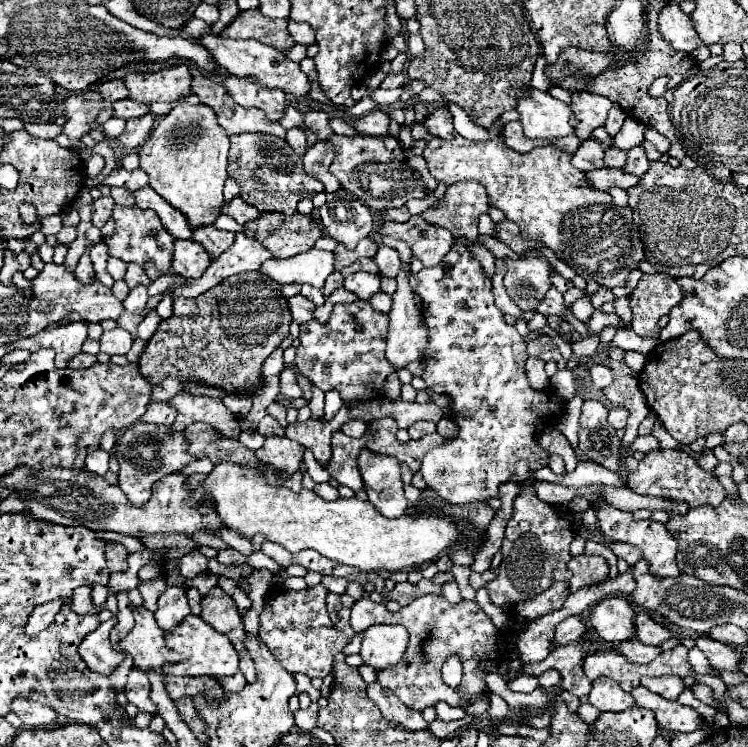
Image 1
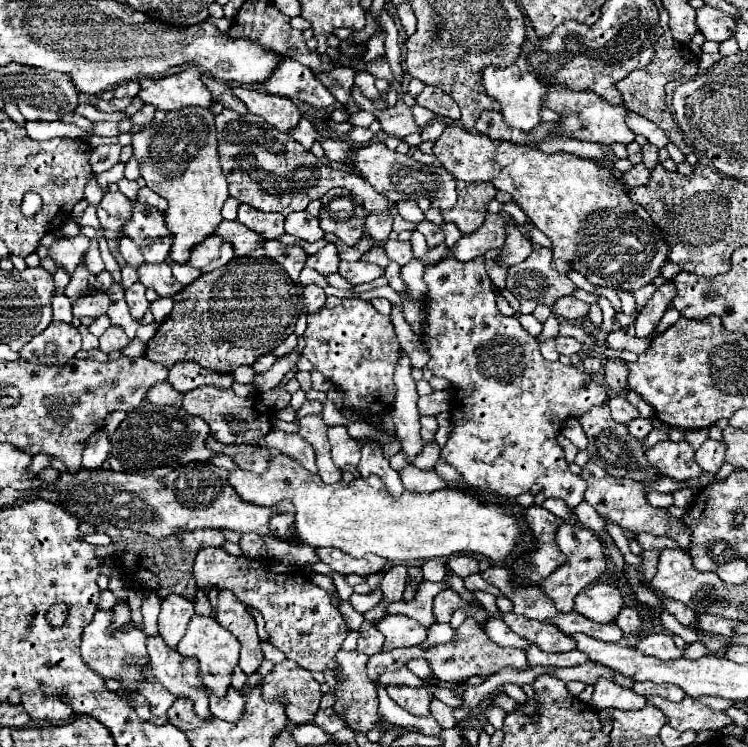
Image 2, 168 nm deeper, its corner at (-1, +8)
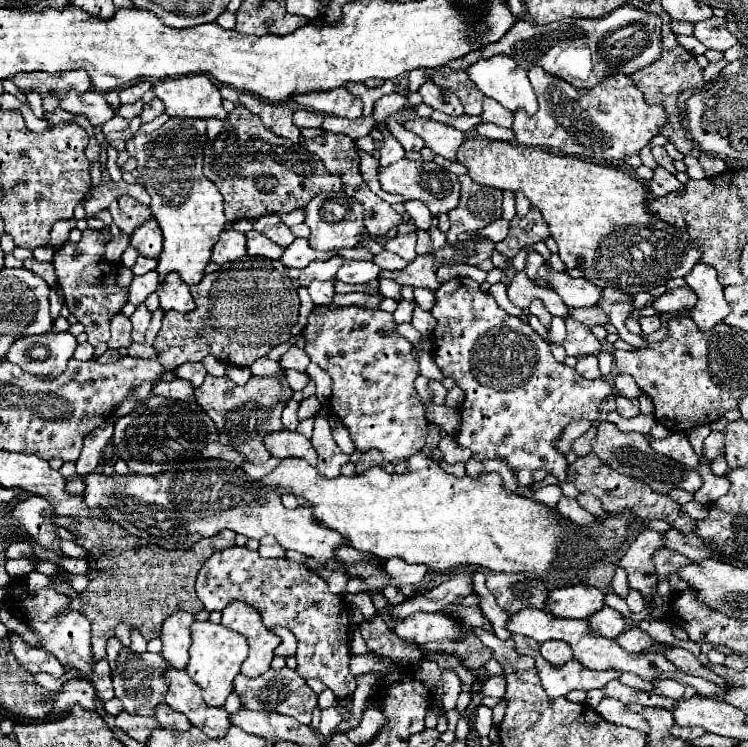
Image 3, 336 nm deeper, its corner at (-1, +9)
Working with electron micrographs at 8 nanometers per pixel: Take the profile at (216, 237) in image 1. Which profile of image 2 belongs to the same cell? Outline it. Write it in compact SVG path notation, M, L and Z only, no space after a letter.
M223 220L215 232L217 232L217 236L227 238L233 244L237 256L249 256L253 250L261 248L261 244L263 244L263 238L259 234L251 232L247 226L243 226L237 220L235 222Z

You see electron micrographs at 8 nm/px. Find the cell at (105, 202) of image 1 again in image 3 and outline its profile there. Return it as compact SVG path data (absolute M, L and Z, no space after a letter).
M129 195L117 197L107 209L113 217L113 223L127 235L131 235L133 229L137 229L151 217L151 209L147 205L141 205L137 199Z

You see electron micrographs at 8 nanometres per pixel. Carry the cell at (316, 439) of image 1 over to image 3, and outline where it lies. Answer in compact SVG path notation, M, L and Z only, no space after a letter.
M325 405L317 415L315 415L315 429L311 443L319 455L317 471L325 475L327 479L335 479L339 475L339 469L349 461L349 455L345 455L337 443L331 437L331 427L329 427L329 407Z

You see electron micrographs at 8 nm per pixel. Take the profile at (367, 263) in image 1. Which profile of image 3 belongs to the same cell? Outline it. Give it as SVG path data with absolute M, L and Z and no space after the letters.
M381 251L381 253L377 253L375 257L373 257L373 261L381 267L381 269L403 269L407 263L399 257L399 255L395 255L395 253L391 253L391 251Z

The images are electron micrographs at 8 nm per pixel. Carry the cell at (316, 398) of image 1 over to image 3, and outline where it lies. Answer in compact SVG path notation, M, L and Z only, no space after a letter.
M313 395L313 397L309 397L309 399L303 399L303 401L299 403L299 411L297 411L297 417L299 417L299 419L315 417L315 415L319 413L319 409L321 409L321 403L319 403L319 399Z

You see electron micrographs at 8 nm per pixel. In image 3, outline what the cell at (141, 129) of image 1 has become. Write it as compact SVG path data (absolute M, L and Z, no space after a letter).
M153 99L151 103L147 103L147 105L143 107L143 111L141 111L141 119L143 119L145 123L147 123L147 121L153 121L153 119L159 117L163 111L165 111L163 101L161 101L161 99Z

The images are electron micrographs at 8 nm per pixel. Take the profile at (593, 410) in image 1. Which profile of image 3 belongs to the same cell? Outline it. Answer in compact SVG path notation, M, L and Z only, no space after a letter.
M599 423L597 427L597 435L593 439L593 451L595 455L605 463L609 465L611 469L623 473L623 475L629 475L629 477L635 477L635 479L641 479L645 481L653 491L657 493L669 493L671 489L679 487L679 489L685 489L685 491L697 491L702 485L702 479L699 477L697 471L691 471L691 469L685 469L685 465L661 455L661 453L655 453L647 441L645 435L641 433L625 433L625 431L619 431L617 425L613 423Z

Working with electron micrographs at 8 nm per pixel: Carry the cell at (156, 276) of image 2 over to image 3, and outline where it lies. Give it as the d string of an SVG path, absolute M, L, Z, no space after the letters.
M167 273L161 279L161 285L157 285L157 295L159 295L163 311L177 309L185 313L195 307L193 297L189 293L189 285L185 285L185 281L181 281L177 273Z

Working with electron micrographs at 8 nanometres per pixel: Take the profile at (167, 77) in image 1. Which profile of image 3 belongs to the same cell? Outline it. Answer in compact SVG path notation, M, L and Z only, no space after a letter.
M185 75L157 81L153 91L155 97L165 103L165 113L169 117L227 117L227 111L221 107L219 87L207 75Z

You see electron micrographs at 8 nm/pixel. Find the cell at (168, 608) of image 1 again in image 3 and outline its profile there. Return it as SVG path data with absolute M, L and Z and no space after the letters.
M175 611L163 621L161 627L161 641L163 641L163 657L175 667L175 669L185 669L187 659L189 659L189 625L193 623L193 613L187 611Z

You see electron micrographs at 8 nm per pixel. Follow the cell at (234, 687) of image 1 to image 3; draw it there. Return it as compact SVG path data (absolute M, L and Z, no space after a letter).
M289 667L269 669L267 673L263 673L257 679L251 679L251 677L245 677L239 673L235 677L235 691L237 691L241 703L249 709L269 709L275 713L285 713L305 725L311 725L311 713L317 707L317 693L311 691L309 685L305 683L305 679Z

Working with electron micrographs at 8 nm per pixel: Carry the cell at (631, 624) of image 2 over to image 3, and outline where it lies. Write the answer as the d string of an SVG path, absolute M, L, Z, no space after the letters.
M605 607L601 609L601 613L595 613L593 617L589 617L589 623L595 635L607 637L607 639L615 639L619 633L625 631L623 615L611 607Z

